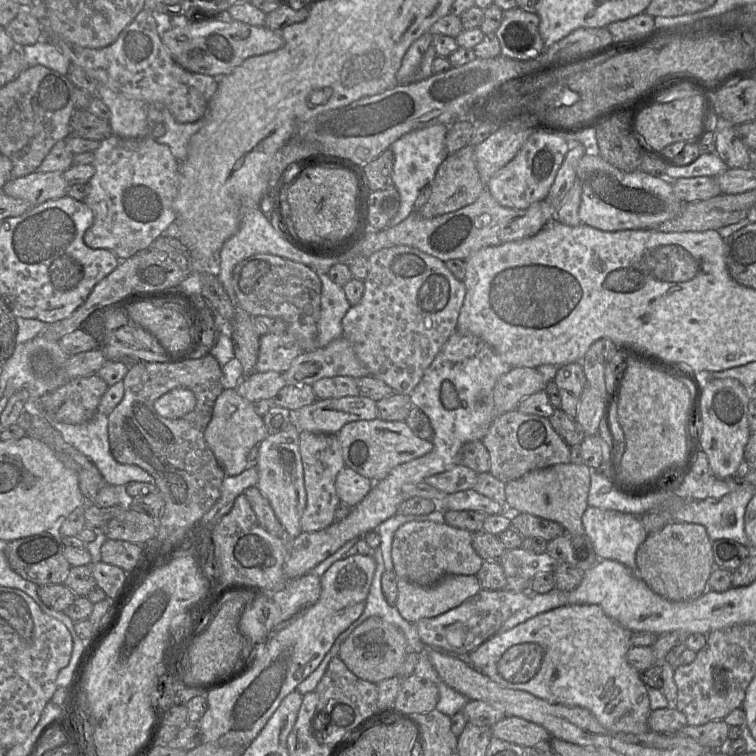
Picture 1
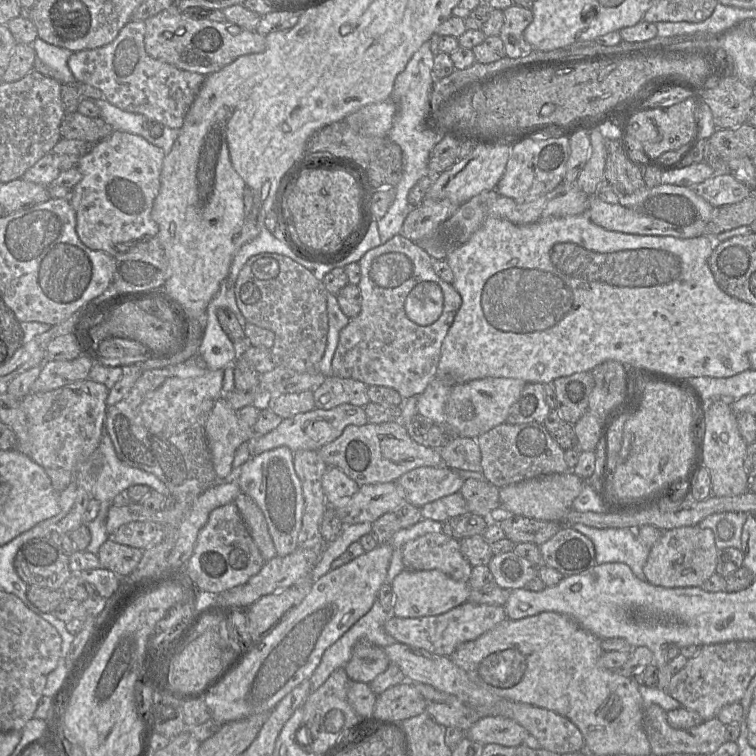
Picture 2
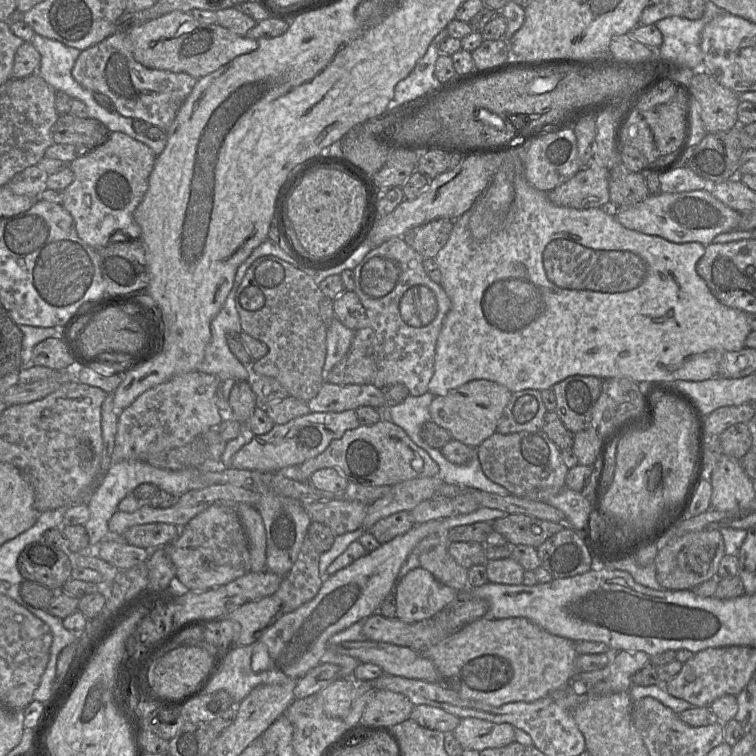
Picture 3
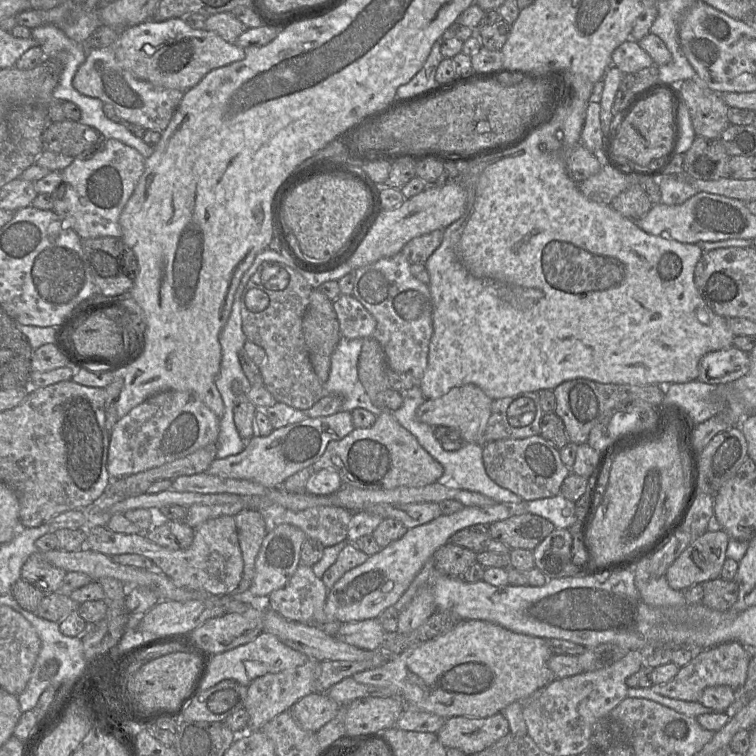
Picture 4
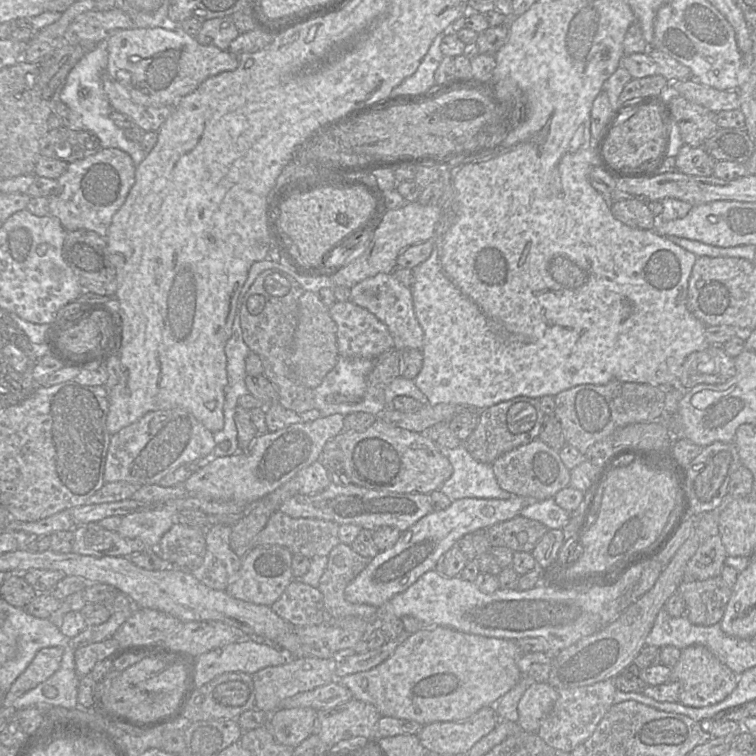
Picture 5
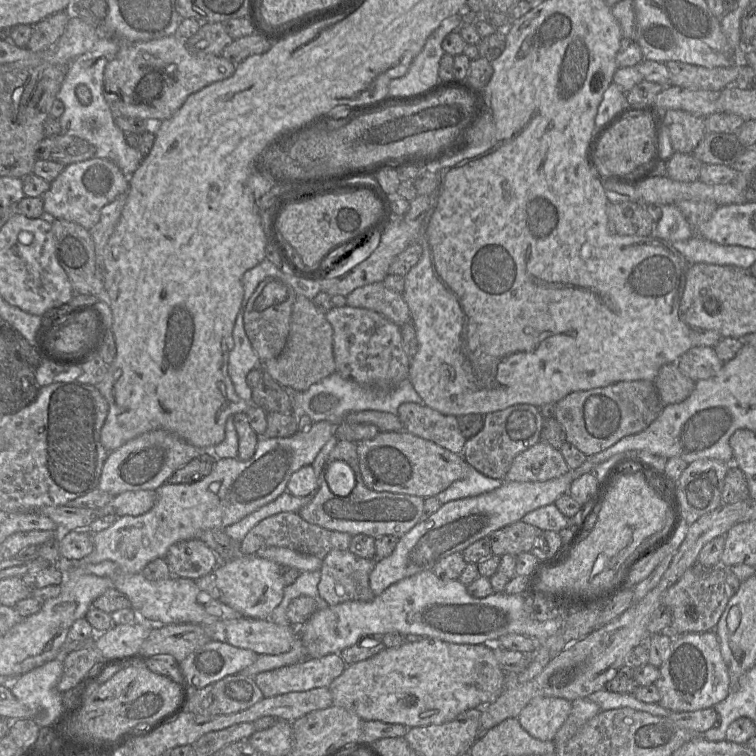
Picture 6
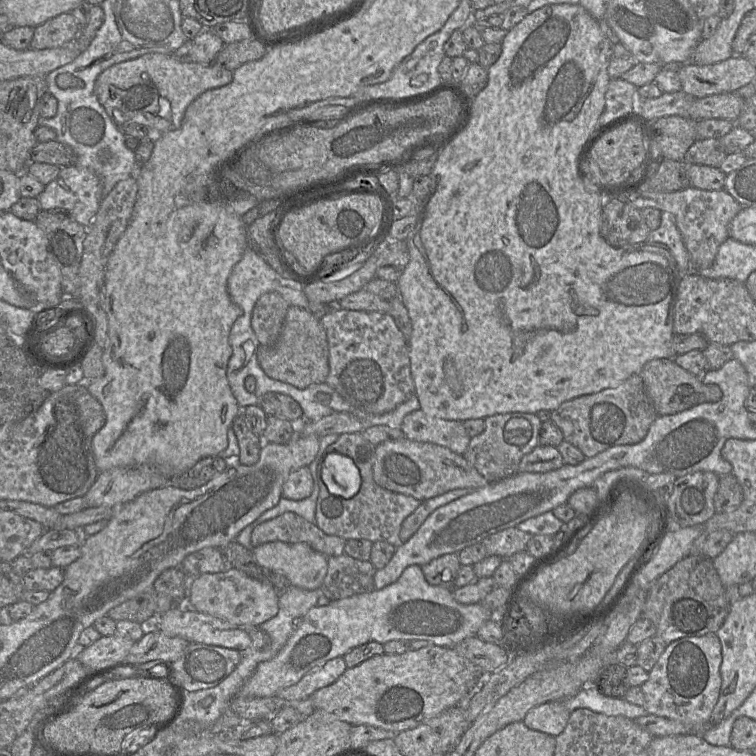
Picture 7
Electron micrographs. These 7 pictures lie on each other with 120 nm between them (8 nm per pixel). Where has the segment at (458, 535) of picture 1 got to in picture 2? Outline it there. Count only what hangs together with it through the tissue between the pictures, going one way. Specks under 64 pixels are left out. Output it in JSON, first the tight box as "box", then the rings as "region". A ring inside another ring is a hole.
{"box":[402,532,472,582],"region":[[[443,532],[428,533],[407,542],[402,561],[409,570],[440,570],[454,580],[468,582],[472,565],[462,555],[460,540]]]}

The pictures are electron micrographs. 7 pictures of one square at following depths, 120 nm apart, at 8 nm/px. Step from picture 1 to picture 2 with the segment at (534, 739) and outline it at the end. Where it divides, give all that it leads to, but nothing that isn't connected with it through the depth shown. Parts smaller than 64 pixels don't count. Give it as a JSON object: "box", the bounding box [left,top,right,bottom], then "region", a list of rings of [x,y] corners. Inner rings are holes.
{"box":[466,716,529,747],"region":[[[503,716],[481,717],[466,732],[469,739],[487,744],[500,744],[505,747],[522,745],[529,732],[514,720]]]}

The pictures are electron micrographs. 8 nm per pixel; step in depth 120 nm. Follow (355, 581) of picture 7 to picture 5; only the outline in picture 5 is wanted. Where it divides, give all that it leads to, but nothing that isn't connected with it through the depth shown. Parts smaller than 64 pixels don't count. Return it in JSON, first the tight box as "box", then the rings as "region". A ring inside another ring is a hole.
{"box":[318,542,377,620],"region":[[[341,542],[330,551],[327,567],[318,586],[328,619],[337,620],[348,616],[374,618],[377,610],[375,606],[353,604],[344,596],[347,585],[370,561],[370,558],[361,556],[350,545]]]}

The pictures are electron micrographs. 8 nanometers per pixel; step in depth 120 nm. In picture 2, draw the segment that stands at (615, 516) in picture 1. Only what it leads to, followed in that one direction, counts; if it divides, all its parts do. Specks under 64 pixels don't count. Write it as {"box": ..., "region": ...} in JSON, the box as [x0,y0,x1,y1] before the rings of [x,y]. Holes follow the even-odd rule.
{"box":[571,524,650,581],"region":[[[584,524],[571,526],[588,537],[594,545],[596,564],[625,563],[640,580],[646,581],[643,572],[650,548],[632,528],[595,528]]]}

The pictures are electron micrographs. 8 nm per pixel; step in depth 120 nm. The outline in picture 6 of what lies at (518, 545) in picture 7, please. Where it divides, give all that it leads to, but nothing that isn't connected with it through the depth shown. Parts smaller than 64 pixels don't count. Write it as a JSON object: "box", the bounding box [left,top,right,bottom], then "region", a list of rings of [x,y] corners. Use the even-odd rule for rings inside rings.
{"box":[488,520,543,556],"region":[[[522,520],[509,524],[488,535],[491,552],[495,556],[517,556],[523,552],[530,552],[541,531],[543,530]]]}

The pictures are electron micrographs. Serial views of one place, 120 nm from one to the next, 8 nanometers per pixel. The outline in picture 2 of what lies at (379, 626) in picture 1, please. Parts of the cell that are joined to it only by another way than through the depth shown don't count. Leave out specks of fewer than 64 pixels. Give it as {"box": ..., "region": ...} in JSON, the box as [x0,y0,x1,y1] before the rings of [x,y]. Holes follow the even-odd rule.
{"box":[344,640,390,683],"region":[[[359,640],[352,649],[350,660],[344,669],[351,681],[370,683],[390,665],[384,648],[367,640]]]}

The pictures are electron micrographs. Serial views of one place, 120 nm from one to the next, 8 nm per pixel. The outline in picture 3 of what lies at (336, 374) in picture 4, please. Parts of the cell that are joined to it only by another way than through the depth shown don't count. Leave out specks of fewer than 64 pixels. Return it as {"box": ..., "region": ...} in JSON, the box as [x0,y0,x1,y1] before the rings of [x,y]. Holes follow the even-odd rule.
{"box":[323,318,355,381],"region":[[[334,318],[327,328],[327,351],[323,366],[323,378],[327,381],[328,374],[348,353],[355,331]]]}

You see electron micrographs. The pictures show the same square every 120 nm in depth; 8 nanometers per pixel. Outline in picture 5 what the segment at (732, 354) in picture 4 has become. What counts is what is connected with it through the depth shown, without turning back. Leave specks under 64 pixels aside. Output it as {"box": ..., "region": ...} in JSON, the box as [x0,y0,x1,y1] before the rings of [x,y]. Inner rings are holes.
{"box":[677,345,735,390],"region":[[[710,345],[686,357],[677,384],[683,390],[698,384],[722,384],[735,373],[734,358],[725,353],[722,345]]]}

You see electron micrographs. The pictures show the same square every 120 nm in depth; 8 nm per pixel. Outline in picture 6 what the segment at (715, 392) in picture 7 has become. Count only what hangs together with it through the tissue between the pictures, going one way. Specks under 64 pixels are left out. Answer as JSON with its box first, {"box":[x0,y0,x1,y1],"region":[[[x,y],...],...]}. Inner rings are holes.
{"box":[653,363,695,405],"region":[[[677,363],[663,365],[653,383],[663,405],[684,401],[695,387],[695,382],[678,368]]]}

